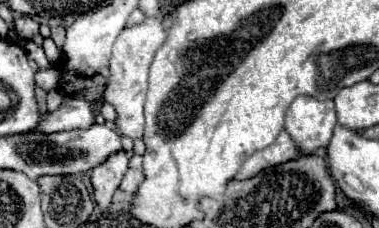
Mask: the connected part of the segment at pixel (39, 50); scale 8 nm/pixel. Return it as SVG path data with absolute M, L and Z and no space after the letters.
M27 41L25 51L27 51L27 57L29 57L29 59L33 59L33 61L37 63L37 67L39 67L39 69L43 69L43 67L51 67L51 63L47 61L47 57L45 57L45 53L43 53L43 47L41 47L41 45L35 45L33 41Z

